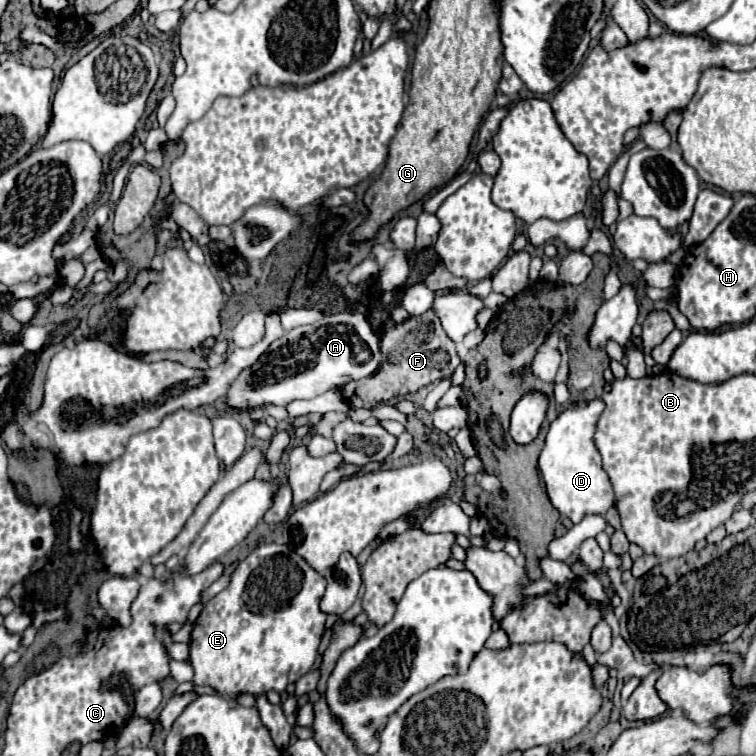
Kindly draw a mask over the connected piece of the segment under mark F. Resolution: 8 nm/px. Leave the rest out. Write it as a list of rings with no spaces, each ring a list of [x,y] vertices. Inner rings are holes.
[[[432,311],[418,317],[410,317],[402,325],[388,327],[380,339],[380,349],[382,349],[384,361],[378,373],[360,381],[350,381],[346,383],[346,387],[342,387],[342,397],[352,409],[358,409],[358,407],[372,409],[382,401],[390,401],[398,395],[414,393],[424,385],[450,377],[456,365],[460,363],[454,341],[442,331],[438,315]]]

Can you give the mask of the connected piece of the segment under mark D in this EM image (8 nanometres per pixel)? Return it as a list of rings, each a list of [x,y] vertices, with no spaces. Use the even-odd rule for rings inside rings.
[[[602,399],[572,403],[550,423],[544,449],[538,458],[539,470],[552,505],[572,523],[580,523],[588,513],[604,515],[614,505],[614,491],[594,445],[594,431],[602,411]]]

